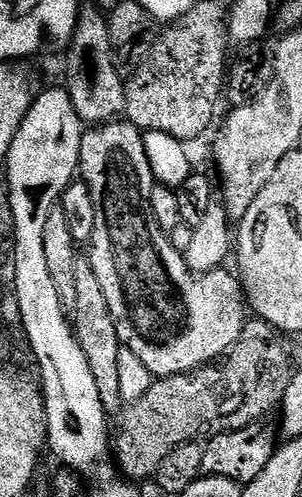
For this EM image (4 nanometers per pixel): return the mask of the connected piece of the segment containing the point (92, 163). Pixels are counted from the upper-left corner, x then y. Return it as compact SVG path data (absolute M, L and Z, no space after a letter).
M126 120L105 122L101 126L90 127L84 133L81 140L78 173L81 175L82 181L87 183L89 192L93 192L93 204L97 212L97 220L93 223L93 236L89 243L89 249L91 249L89 261L93 272L97 276L97 280L101 284L101 292L105 292L105 301L109 303L109 312L113 316L113 324L117 328L117 336L119 337L122 349L133 352L133 356L137 356L137 360L141 360L141 364L145 364L147 373L156 379L177 376L178 374L188 374L191 370L197 370L201 366L214 363L218 359L215 358L218 354L219 357L226 355L227 351L243 337L243 327L249 321L249 310L245 305L245 295L240 279L232 271L231 275L227 268L211 270L208 274L194 274L189 268L187 261L183 259L183 250L180 247L175 247L167 239L170 238L168 231L162 230L157 224L157 220L153 216L153 208L151 207L151 193L157 183L155 173L153 173L149 164L144 131L139 130Z

